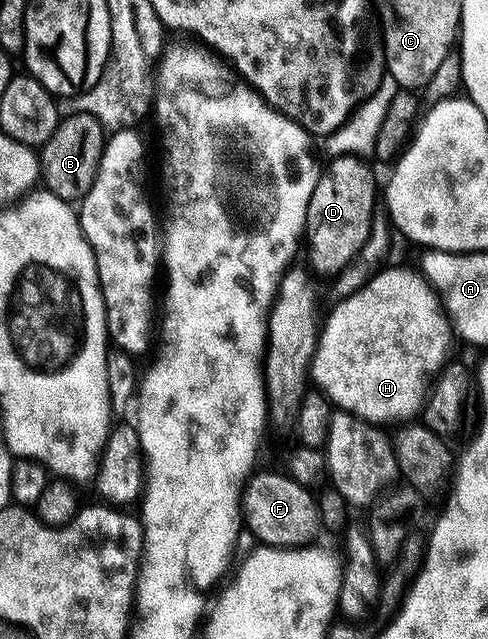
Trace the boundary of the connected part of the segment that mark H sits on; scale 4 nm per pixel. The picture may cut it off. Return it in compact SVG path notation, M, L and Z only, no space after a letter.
M382 267L358 292L339 301L333 313L324 317L311 361L312 383L328 396L330 405L378 426L404 425L424 409L431 391L429 376L436 377L450 363L449 351L455 341L455 329L437 289L416 267L407 267Z

